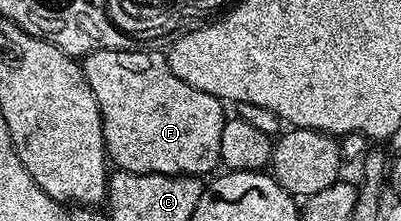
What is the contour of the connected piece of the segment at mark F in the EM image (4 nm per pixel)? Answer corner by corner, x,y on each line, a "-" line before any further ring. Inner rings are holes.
99,48
95,52
86,53
82,57
81,67
85,78
89,82
89,90
93,90
93,98
97,98
97,106
103,123
103,141
107,147
107,159
120,172
132,172
133,174
165,174
166,176
198,176
206,177
206,172
214,173
220,167
221,161
221,130
225,119
224,101
213,94
205,94
205,90
197,90
189,86
189,82
181,82
177,74
167,65
167,57
162,51
153,52
122,52
120,48

